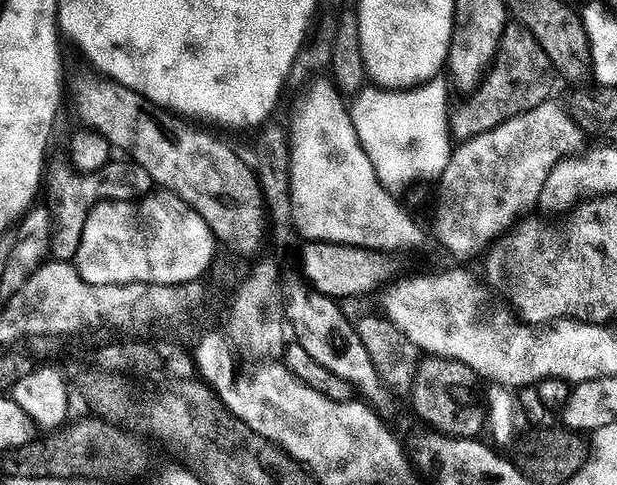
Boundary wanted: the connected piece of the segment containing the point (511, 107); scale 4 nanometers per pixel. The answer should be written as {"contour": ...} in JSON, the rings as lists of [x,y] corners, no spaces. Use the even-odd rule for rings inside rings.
{"contour":[[[507,24],[500,34],[496,55],[482,82],[465,98],[468,100],[451,114],[452,133],[458,138],[456,140],[476,138],[551,98],[552,93],[536,61],[538,52],[538,45],[528,30],[519,24]]]}

